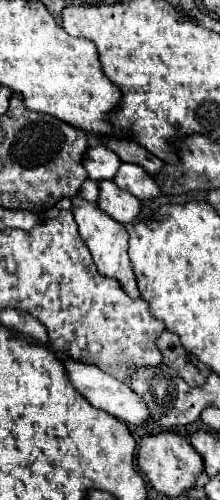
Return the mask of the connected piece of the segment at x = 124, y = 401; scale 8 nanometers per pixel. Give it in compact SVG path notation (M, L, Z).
M65 361L65 369L67 369L69 379L75 385L75 389L83 397L87 397L93 407L99 407L99 409L107 411L109 415L121 419L127 425L143 425L143 423L147 423L151 419L143 399L139 399L139 395L127 383L99 371L99 367L95 367L95 365L87 365L87 363L79 363L79 361Z

